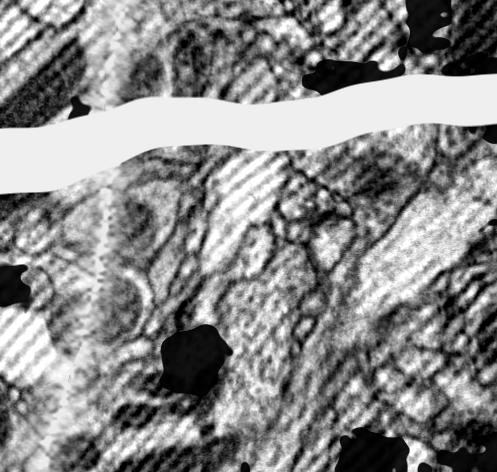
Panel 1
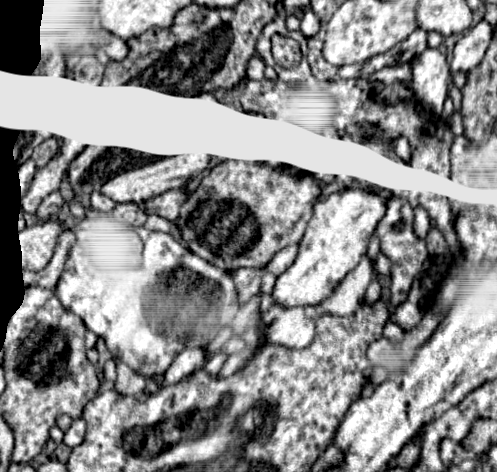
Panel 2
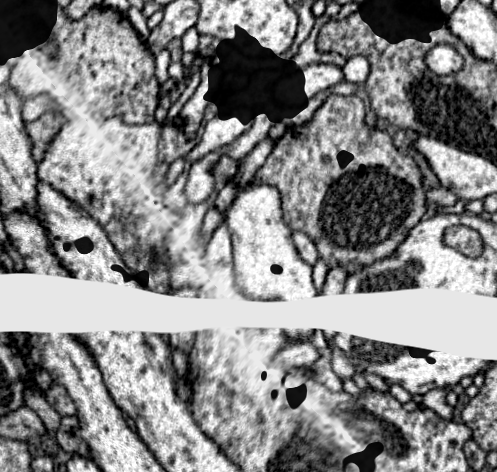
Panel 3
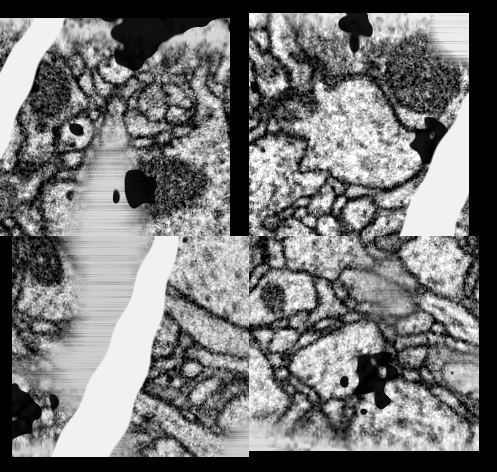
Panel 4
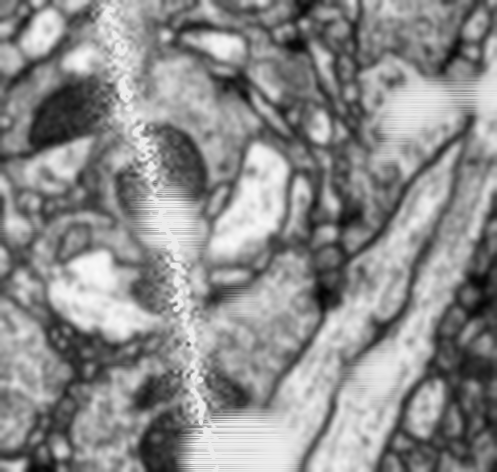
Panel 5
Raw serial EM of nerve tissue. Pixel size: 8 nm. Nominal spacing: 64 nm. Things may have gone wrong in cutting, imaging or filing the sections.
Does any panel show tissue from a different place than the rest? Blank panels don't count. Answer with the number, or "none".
4

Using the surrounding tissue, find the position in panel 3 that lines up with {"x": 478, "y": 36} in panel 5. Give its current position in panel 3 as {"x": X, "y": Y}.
{"x": 25, "y": 94}

